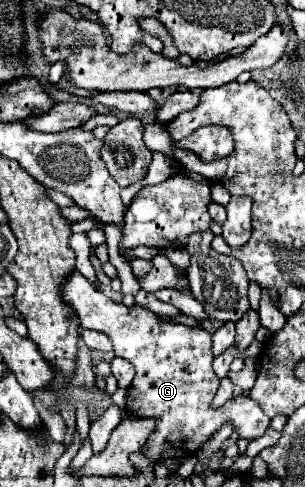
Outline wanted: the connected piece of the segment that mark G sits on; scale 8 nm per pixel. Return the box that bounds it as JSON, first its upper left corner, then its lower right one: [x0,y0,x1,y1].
[63,272,269,462]

